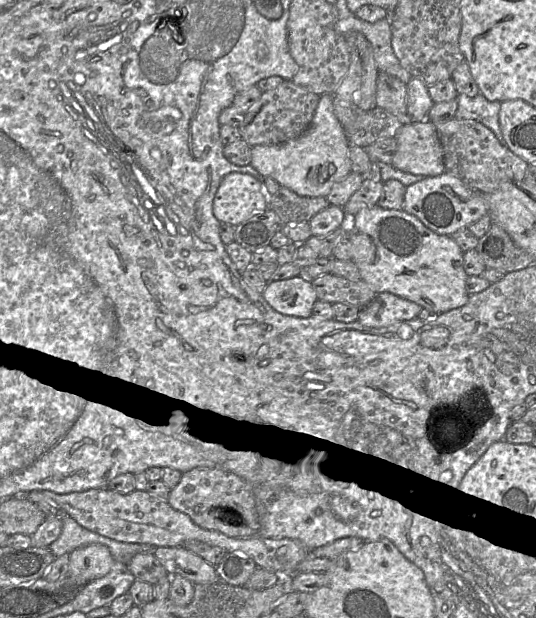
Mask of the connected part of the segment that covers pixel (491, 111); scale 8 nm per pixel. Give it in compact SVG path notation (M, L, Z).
M481 93L475 97L458 94L458 108L455 114L457 119L474 119L488 127L494 135L506 145L499 123L501 102L489 101Z

